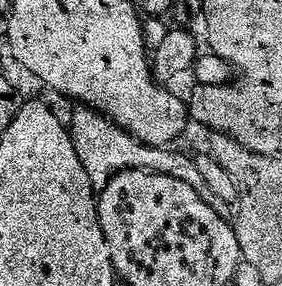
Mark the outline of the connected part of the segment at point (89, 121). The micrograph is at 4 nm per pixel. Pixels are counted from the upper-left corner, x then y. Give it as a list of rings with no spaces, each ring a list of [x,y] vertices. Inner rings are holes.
[[[77,108],[70,133],[74,152],[78,152],[78,160],[82,160],[82,168],[86,168],[86,176],[90,176],[96,188],[107,186],[110,179],[117,178],[127,170],[151,170],[153,174],[167,174],[173,165],[171,149],[139,142],[134,135],[126,133],[111,118],[96,110]]]

